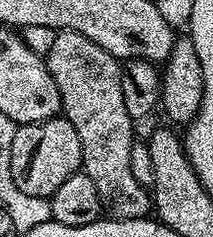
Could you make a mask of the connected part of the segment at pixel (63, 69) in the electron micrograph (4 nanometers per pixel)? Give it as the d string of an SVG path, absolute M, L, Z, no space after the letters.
M56 31L53 46L46 57L49 74L57 82L63 103L62 115L77 130L83 151L82 171L93 178L97 194L101 194L103 211L116 220L142 220L152 211L153 196L133 175L129 150L137 136L131 127L133 121L125 110L125 94L121 94L120 61L110 56L97 42L89 42L80 32Z

